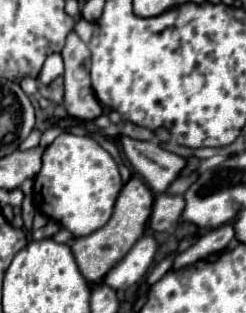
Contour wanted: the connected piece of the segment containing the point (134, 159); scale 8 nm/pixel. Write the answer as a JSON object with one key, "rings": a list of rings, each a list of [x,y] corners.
{"rings":[[[121,137],[121,147],[133,169],[141,173],[141,177],[155,193],[167,191],[173,179],[181,175],[181,167],[185,167],[185,157],[169,153],[153,141]]]}

